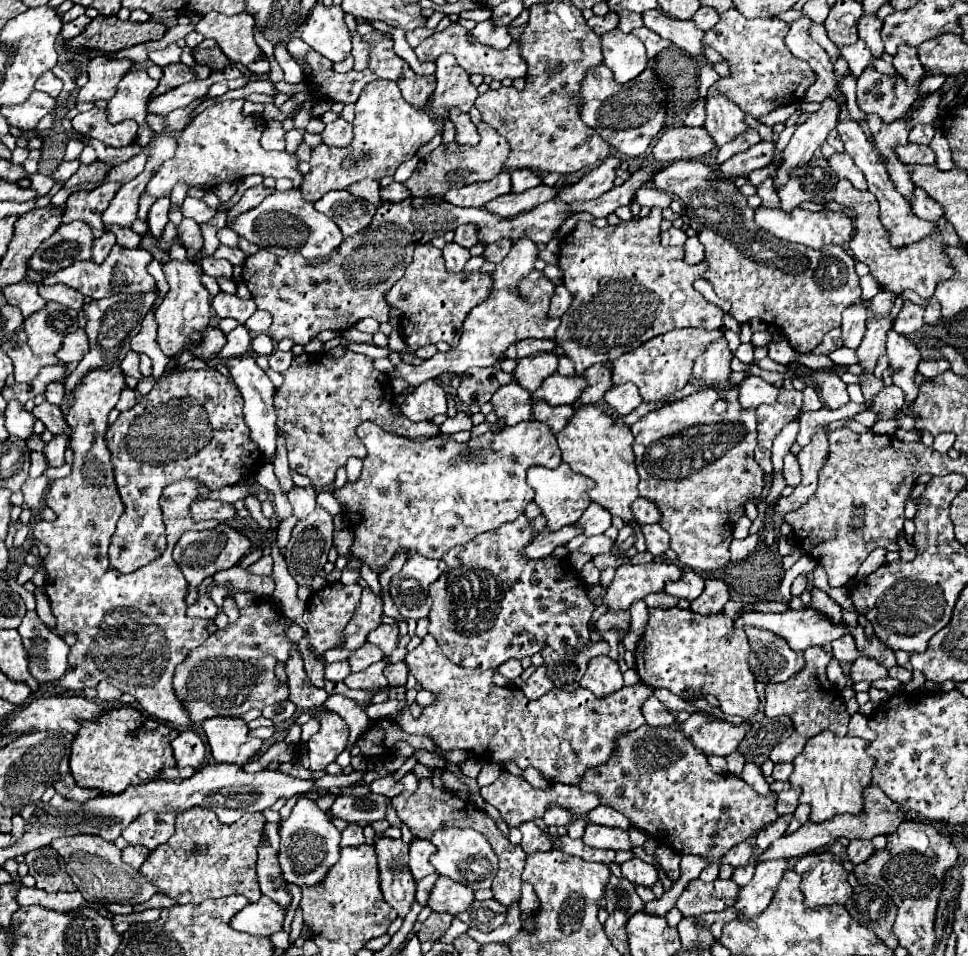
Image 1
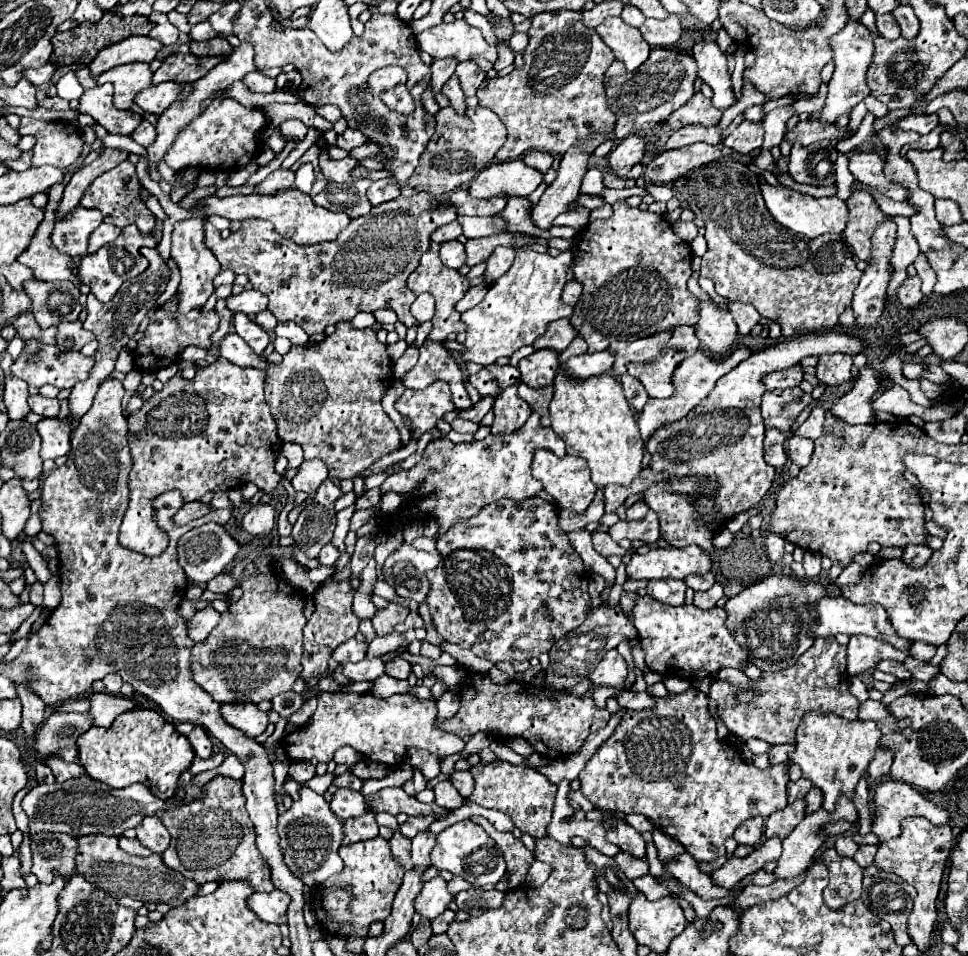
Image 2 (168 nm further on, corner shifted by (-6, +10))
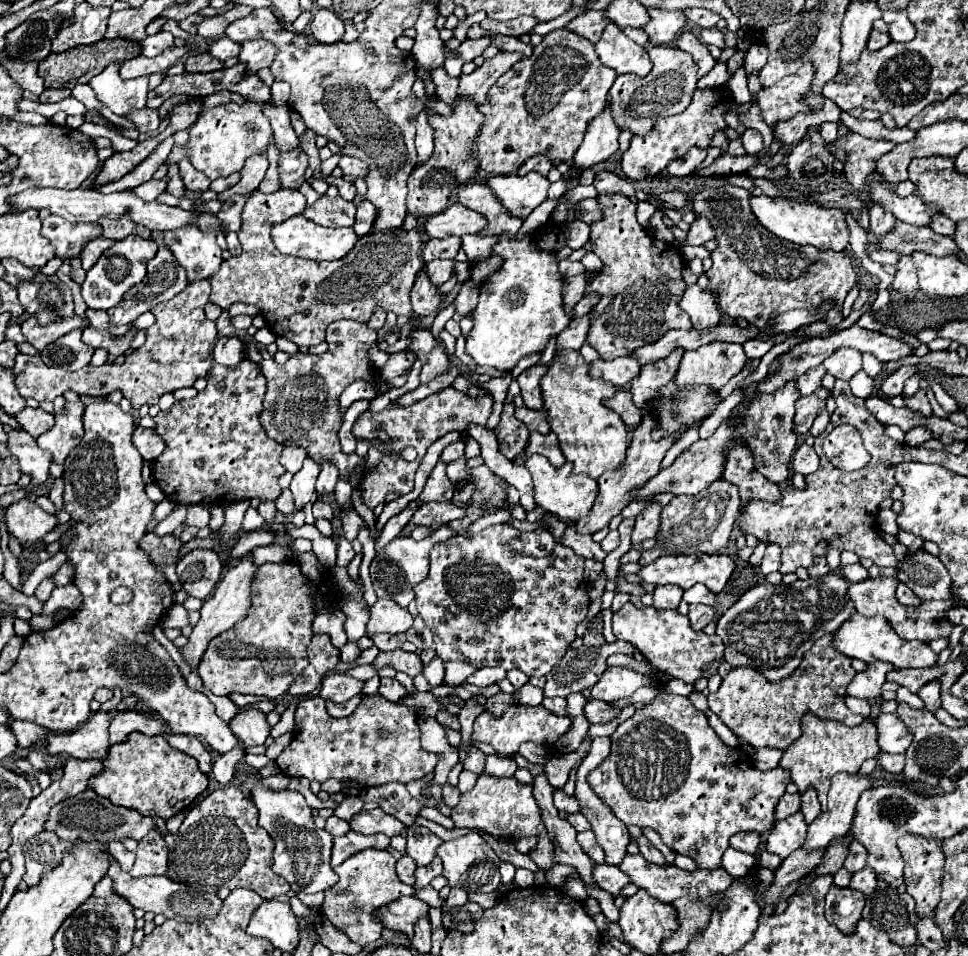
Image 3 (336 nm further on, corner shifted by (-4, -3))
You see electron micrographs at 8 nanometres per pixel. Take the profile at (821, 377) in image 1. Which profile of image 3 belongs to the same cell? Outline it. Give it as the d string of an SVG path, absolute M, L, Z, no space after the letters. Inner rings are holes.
M838 348L826 362L826 370L838 378L838 380L850 380L860 368L862 368L862 358L860 352L854 348Z

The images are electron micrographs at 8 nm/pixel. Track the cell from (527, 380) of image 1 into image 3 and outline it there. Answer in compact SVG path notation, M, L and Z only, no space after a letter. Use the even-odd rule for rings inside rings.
M536 364L528 370L524 370L516 380L520 384L520 396L524 398L524 404L530 410L542 410L544 402L542 402L542 392L540 392L540 380L546 374L546 366Z

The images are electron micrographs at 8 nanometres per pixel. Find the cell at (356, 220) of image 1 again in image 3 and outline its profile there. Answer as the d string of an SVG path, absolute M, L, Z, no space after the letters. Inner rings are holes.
M326 194L320 196L312 206L304 210L304 218L320 224L320 226L330 226L330 228L340 228L340 226L352 226L356 216L356 206L354 202L346 202L344 198L328 198Z

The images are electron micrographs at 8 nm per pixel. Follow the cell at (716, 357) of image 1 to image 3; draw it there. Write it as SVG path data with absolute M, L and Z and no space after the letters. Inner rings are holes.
M698 284L686 286L686 290L680 298L680 308L684 312L688 312L694 328L698 328L698 330L706 330L710 326L716 326L722 318L720 308L718 308L718 300L714 298L714 292L700 288Z

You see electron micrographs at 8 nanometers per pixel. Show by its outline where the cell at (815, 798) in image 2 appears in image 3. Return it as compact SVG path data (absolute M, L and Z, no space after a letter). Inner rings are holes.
M808 788L806 792L800 794L802 796L802 808L800 812L804 814L804 820L806 824L812 824L812 820L818 816L820 812L820 802L818 802L818 794L814 788Z

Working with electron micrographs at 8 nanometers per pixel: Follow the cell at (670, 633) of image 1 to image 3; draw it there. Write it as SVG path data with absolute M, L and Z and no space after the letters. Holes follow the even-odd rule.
M628 602L618 612L614 612L612 626L616 638L634 644L656 670L690 684L702 676L702 666L714 660L722 660L724 656L724 642L720 636L708 636L704 632L692 630L686 616L678 614L676 610L658 610L654 606L636 608L632 602Z

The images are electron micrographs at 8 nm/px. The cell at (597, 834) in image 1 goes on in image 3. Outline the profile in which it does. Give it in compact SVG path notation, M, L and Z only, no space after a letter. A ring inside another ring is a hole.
M626 854L626 858L620 864L620 870L630 876L632 884L636 884L638 888L644 888L646 892L650 892L654 898L662 900L664 904L674 904L674 900L682 898L682 896L706 900L706 898L710 898L716 892L724 892L732 884L732 876L724 868L686 872L686 870L676 868L676 866L658 866L658 864L652 864L652 862L648 862L640 854L636 854L636 856Z

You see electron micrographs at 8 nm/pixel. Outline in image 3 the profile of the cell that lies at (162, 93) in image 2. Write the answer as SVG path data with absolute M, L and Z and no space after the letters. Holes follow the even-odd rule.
M142 108L136 112L128 112L126 118L136 126L138 132L154 132L160 126L160 116L156 110Z

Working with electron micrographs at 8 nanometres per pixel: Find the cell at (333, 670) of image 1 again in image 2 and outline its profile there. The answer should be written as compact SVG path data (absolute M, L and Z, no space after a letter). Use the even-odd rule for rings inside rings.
M348 639L346 643L338 645L332 653L332 659L336 663L346 663L346 661L362 661L366 657L368 643L358 643L356 639Z

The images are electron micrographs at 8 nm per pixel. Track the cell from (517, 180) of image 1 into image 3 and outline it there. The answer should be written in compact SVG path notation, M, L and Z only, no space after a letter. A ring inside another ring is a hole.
M532 156L530 160L526 160L526 164L522 164L522 168L518 168L518 174L522 176L522 174L528 174L530 170L536 170L542 176L548 176L550 168L552 168L552 160L550 158L546 158L546 156Z

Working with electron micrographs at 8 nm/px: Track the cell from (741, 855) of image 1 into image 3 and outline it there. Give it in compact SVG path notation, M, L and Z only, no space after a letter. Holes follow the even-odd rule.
M738 832L730 838L730 846L740 852L756 854L758 846L760 846L760 834L758 832Z

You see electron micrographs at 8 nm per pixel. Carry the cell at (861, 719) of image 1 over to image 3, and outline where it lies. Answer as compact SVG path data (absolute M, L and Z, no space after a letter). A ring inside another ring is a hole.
M880 714L874 724L878 728L878 744L882 752L900 754L912 744L908 728L902 724L902 720L898 720L896 714Z

